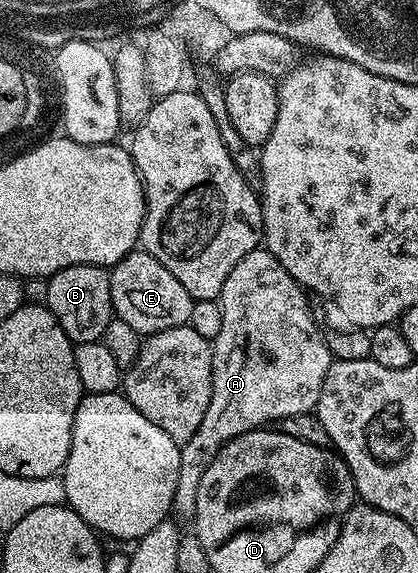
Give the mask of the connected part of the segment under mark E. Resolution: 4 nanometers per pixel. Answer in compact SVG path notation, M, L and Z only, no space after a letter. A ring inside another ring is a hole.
M131 251L109 270L110 294L117 320L136 327L143 335L159 333L189 322L194 298L180 287L180 279L145 251Z

